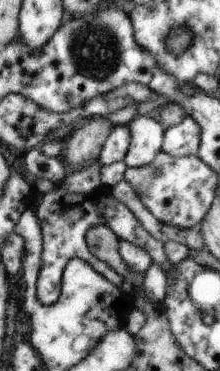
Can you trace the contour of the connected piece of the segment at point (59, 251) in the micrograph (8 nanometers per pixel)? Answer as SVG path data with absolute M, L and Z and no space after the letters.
M57 184L57 188L53 192L47 192L43 196L43 200L39 202L39 208L35 212L39 226L41 226L41 234L43 234L43 256L41 256L41 270L39 270L39 278L37 278L37 300L45 306L53 304L59 300L61 296L61 276L63 276L63 268L69 260L79 258L83 262L87 262L97 274L101 274L109 284L113 284L117 290L123 284L123 276L119 272L115 272L111 266L107 266L105 262L101 262L99 258L95 258L85 242L85 234L91 226L99 226L105 220L101 218L99 210L97 210L97 194L69 194L61 188L61 184Z

